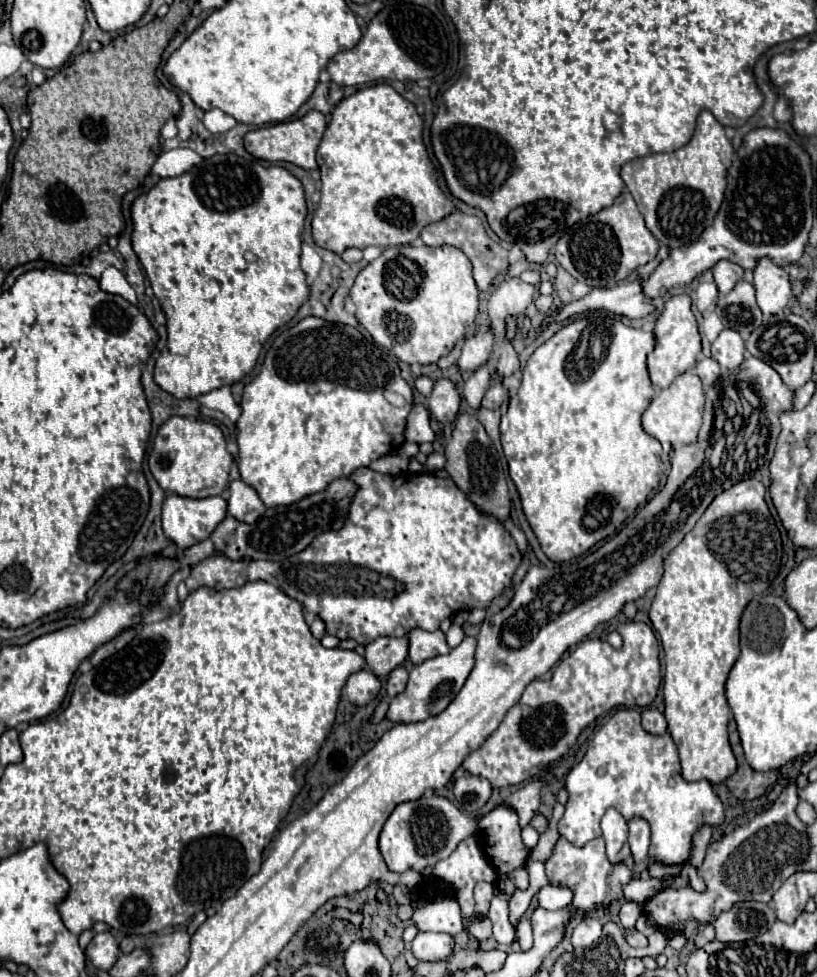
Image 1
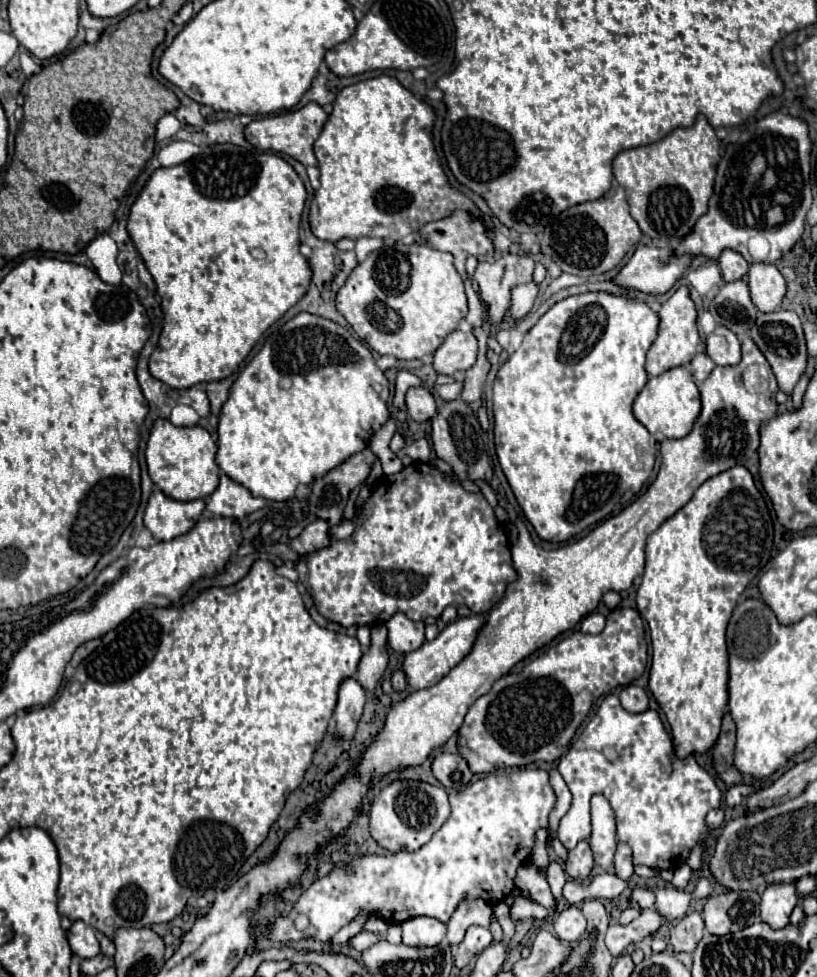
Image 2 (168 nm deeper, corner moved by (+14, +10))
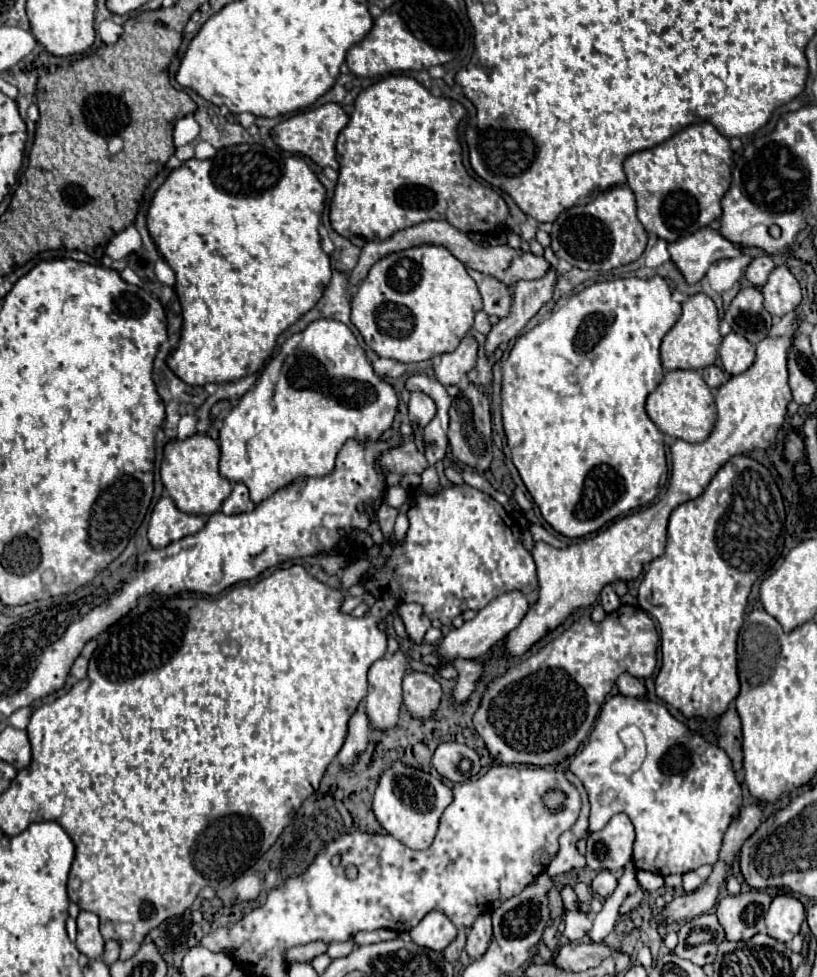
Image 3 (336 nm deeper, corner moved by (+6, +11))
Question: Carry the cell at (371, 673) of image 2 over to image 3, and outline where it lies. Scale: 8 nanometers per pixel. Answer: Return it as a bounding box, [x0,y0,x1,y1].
[365,651,407,731]

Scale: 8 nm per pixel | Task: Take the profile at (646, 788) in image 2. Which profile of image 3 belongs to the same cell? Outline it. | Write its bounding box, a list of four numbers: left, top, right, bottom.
[569,695,741,875]

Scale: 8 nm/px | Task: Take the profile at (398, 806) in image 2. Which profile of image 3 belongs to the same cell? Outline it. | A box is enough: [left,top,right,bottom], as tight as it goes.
[373,761,453,849]

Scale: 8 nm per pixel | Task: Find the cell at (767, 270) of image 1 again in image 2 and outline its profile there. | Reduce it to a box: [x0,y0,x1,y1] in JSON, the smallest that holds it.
[747,264,785,312]

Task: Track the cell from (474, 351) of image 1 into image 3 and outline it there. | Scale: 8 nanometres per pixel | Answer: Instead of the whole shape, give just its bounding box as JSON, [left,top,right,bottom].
[435,335,477,385]

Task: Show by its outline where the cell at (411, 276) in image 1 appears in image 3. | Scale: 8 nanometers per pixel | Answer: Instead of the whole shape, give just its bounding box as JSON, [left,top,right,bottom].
[351,245,481,363]

